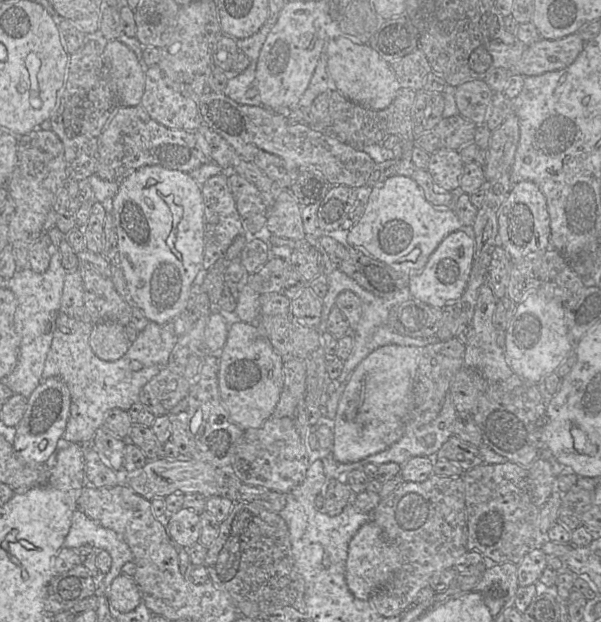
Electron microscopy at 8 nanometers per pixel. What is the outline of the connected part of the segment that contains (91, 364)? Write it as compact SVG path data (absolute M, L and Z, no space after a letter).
M79 269L67 272L42 381L61 378L68 387L71 398L70 415L63 443L77 443L84 447L91 446L96 431L102 426L109 411L114 408L128 411L139 401L142 388L165 368L178 340L173 322L158 324L149 321L130 344L125 355L116 361L105 361L97 357L91 348L92 327L84 304L81 272Z

